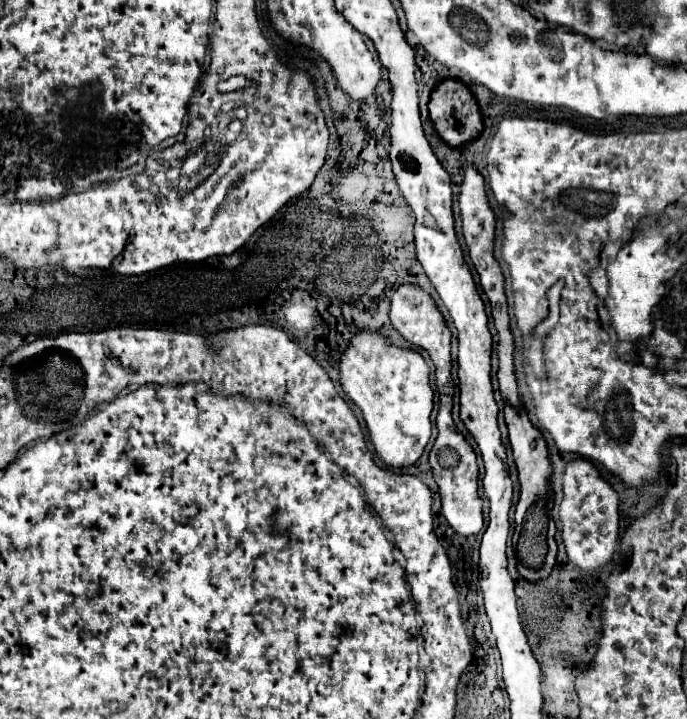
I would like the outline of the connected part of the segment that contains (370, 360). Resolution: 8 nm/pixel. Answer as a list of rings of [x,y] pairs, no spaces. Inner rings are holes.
[[[358,333],[340,359],[342,389],[364,415],[376,453],[390,467],[412,465],[424,451],[432,423],[434,393],[428,381],[428,365],[420,353],[394,347],[380,333]]]

